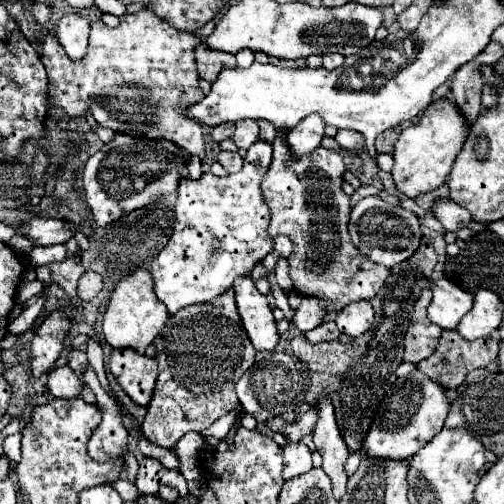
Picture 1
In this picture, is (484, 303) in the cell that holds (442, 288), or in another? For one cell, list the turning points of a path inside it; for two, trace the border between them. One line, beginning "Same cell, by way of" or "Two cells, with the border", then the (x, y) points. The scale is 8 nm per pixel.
Two cells, with the border (456, 329), (457, 325), (459, 325), (459, 323), (461, 322), (461, 319), (463, 319), (463, 317), (471, 310), (471, 307), (473, 307), (474, 294)

